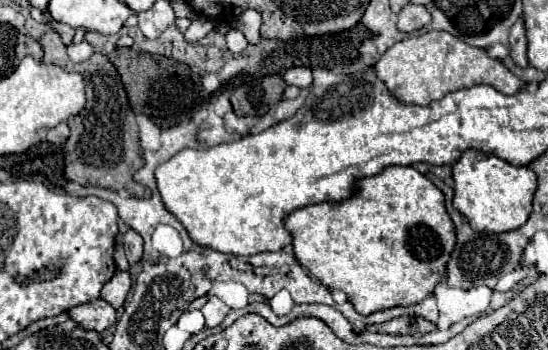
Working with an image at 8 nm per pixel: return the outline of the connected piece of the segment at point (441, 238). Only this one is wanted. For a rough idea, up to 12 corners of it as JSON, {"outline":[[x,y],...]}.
{"outline":[[387,167],[285,221],[297,261],[359,315],[429,297],[455,225]]}

